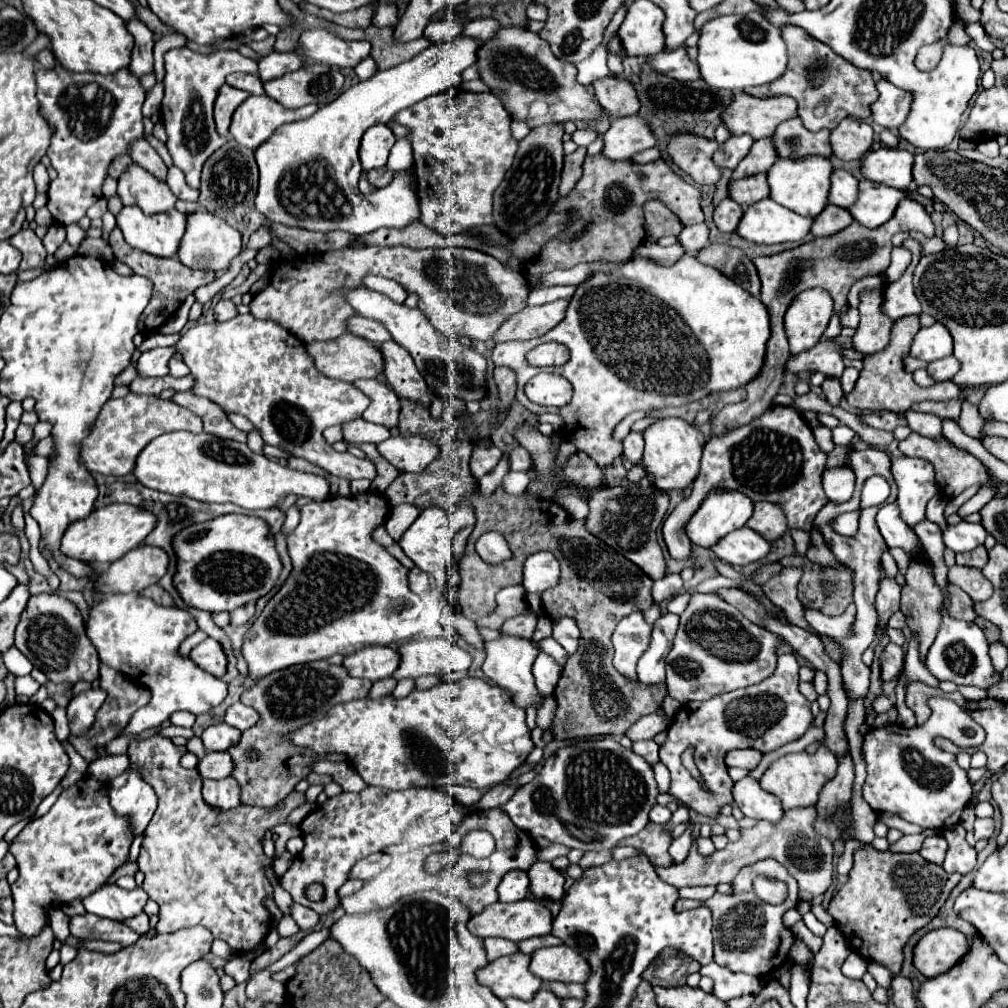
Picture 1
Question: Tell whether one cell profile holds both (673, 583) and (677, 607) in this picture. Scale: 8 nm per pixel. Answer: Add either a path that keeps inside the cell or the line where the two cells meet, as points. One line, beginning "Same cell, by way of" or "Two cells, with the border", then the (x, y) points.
Two cells, with the border (665, 604), (668, 600), (671, 600), (675, 595), (678, 595), (680, 592), (682, 592), (682, 590), (685, 589)

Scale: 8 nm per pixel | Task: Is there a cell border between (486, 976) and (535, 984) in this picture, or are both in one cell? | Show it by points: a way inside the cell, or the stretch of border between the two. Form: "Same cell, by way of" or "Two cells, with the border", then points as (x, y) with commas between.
Same cell, by way of (505, 975), (522, 985)

